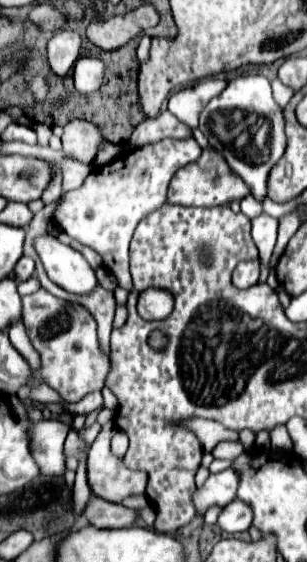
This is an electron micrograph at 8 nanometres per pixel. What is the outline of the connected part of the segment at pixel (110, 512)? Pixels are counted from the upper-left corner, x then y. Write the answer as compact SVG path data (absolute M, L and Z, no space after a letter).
M93 497L87 503L85 515L89 523L99 529L119 529L119 527L133 527L141 517L141 511Z

